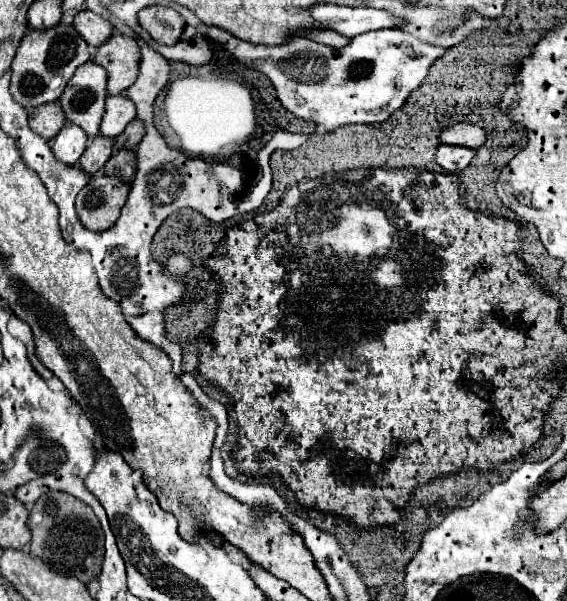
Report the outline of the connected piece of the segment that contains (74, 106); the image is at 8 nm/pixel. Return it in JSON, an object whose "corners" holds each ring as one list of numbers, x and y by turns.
{"corners":[[84,63,68,81,60,97,60,105,66,121,82,127,88,139,94,139,104,115,106,97,104,69,96,67,94,63]]}

